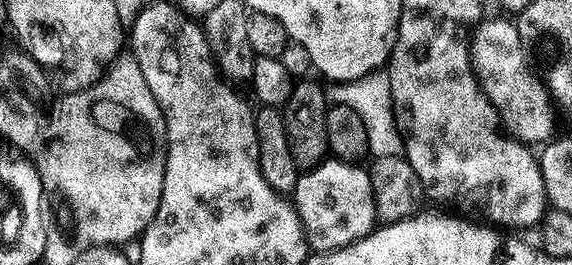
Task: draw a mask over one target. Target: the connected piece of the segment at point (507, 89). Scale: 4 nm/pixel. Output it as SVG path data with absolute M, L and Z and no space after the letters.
M511 18L487 19L477 22L470 35L472 68L476 71L480 89L494 105L503 126L513 138L519 139L525 145L537 145L536 143L540 142L543 144L554 135L554 100L548 94L545 80L541 76L539 79L528 68L528 51L524 48L527 47L526 40L518 33L515 22Z

